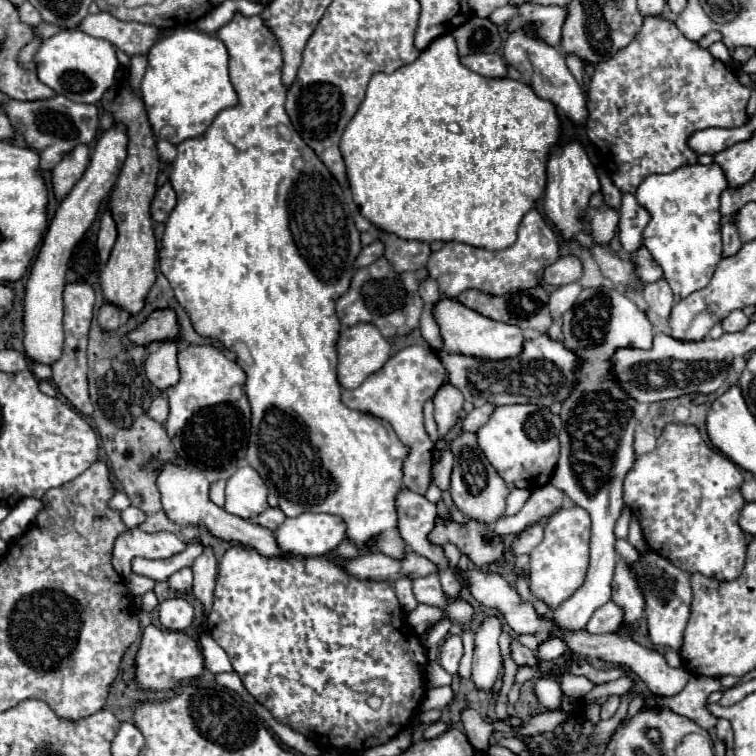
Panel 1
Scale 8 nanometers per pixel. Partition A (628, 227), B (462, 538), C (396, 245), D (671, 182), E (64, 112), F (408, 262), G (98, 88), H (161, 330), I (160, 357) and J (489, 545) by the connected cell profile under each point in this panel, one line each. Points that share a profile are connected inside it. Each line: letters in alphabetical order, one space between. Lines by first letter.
A
B J
C F
D
E
G
H
I

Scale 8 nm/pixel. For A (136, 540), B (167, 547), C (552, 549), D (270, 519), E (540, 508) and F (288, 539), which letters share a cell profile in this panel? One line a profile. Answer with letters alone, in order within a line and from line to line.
A B
C
D
E
F

